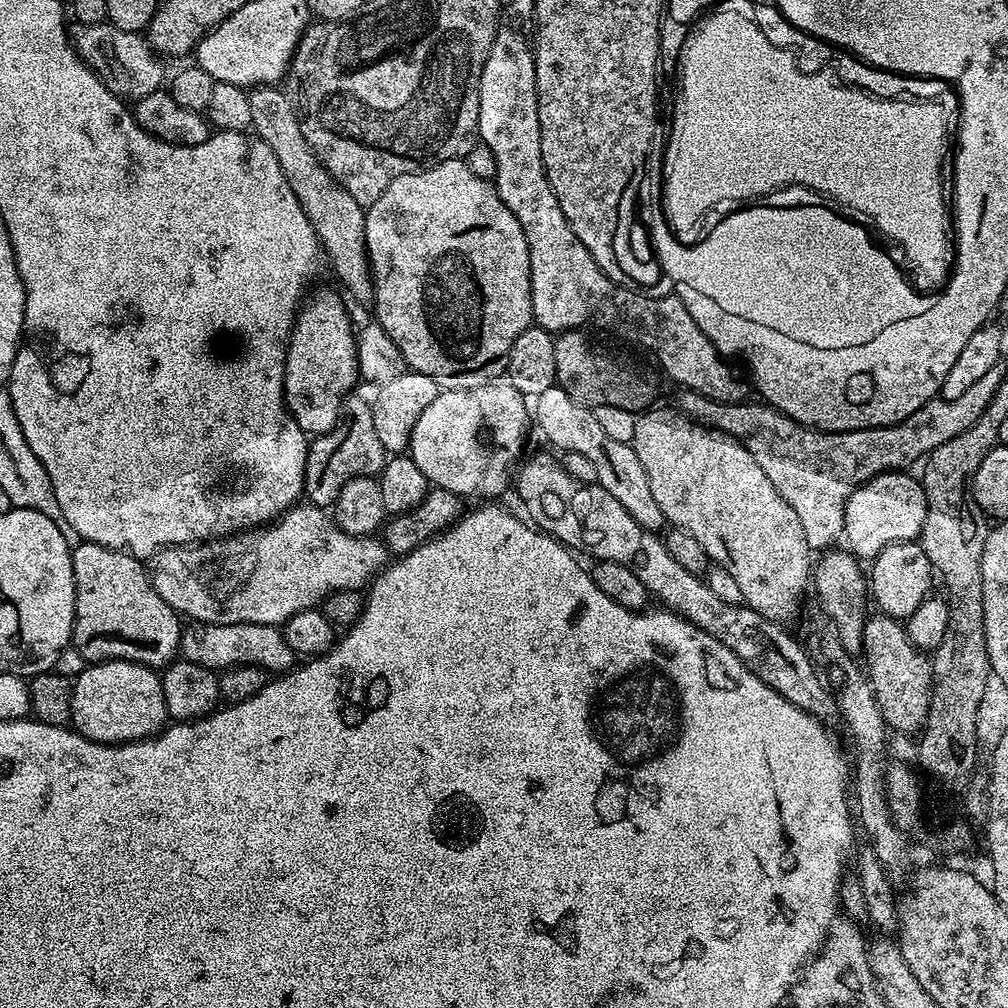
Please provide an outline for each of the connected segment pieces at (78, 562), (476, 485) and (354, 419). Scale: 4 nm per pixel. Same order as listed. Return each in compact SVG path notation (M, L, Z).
M82 542L72 549L74 582L76 583L76 613L72 623L71 643L84 655L85 661L133 660L157 670L177 659L180 651L181 617L152 588L152 578L137 557L117 548Z
M489 382L473 388L440 390L437 391L434 402L430 402L426 410L422 410L422 418L414 422L410 455L429 485L450 490L461 498L500 498L496 496L502 495L507 488L509 491L514 480L514 469L525 455L523 452L524 443L528 440L528 424L530 428L529 401L513 384Z
M349 395L345 399L342 419L336 427L317 435L308 445L304 496L309 505L325 510L331 509L346 482L350 482L355 476L379 477L380 471L384 469L384 463L390 458L374 430L371 403L356 395Z

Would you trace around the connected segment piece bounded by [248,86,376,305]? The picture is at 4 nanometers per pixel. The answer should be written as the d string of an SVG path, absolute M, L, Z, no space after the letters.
M256 86L248 92L250 98L250 118L252 119L251 131L274 150L274 158L278 158L278 166L282 166L282 174L286 182L290 182L290 190L298 198L306 218L316 230L323 251L332 259L332 268L340 279L340 284L360 304L371 305L376 298L376 285L372 283L372 267L368 265L368 247L366 246L366 208L356 201L341 184L330 175L320 164L320 159L306 142L300 129L300 117L296 115L295 103L287 91L279 92L276 86Z

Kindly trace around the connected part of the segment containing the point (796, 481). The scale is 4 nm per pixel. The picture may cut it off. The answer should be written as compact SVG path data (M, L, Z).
M1000 366L992 368L958 398L927 400L921 408L914 410L914 414L902 422L891 424L889 428L819 432L816 428L807 428L791 420L785 412L779 412L767 402L721 402L687 390L679 393L678 408L685 416L691 416L709 428L727 432L746 450L750 450L750 454L754 454L754 462L762 466L774 490L778 490L778 494L782 494L782 498L786 498L787 504L794 509L794 514L798 514L798 522L802 522L802 534L806 534L809 549L828 550L837 543L835 540L841 539L844 507L850 494L884 472L911 469L916 459L919 461L927 457L928 453L942 446L942 442L950 442L950 438L974 426L1006 378L1006 372L1002 369Z

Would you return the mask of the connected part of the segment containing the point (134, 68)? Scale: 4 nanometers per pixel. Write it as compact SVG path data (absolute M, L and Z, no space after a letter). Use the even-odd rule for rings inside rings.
M107 22L102 24L81 24L79 26L73 27L70 32L70 44L71 47L75 48L76 55L80 57L81 60L84 61L85 64L88 65L89 68L92 69L93 72L96 73L97 78L103 82L104 85L108 87L114 93L114 95L119 96L121 100L125 102L135 102L137 100L141 100L142 98L146 98L146 94L150 94L151 92L161 91L163 82L166 80L166 72L164 76L164 64L165 61L161 59L161 57L157 54L156 51L153 50L150 45L148 45L147 39L139 32L127 32L126 30L118 30L118 26L114 26L113 24L109 24Z

